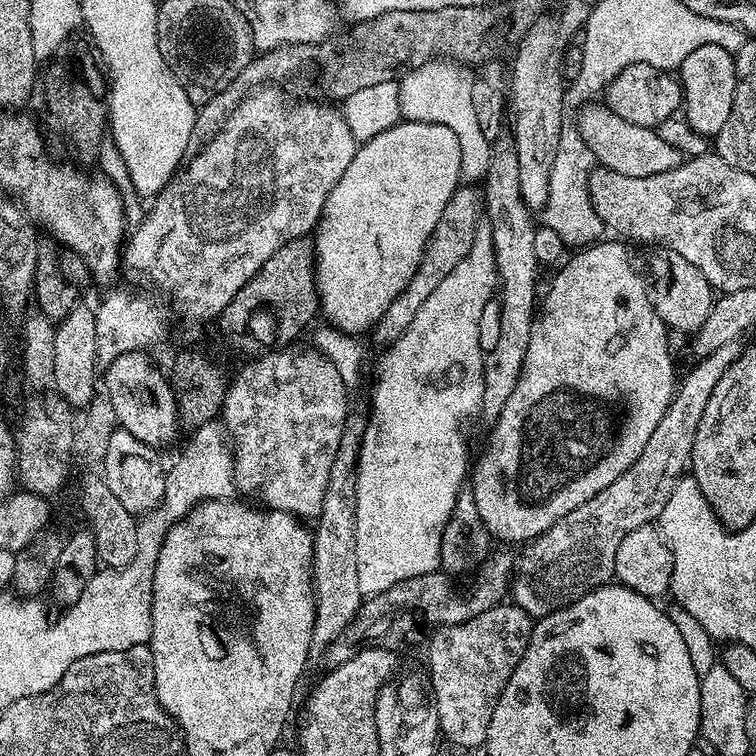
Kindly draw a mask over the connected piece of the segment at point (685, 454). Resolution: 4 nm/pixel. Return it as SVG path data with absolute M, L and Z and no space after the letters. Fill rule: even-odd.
M731 340L726 346L718 346L714 354L697 359L685 376L683 373L662 422L658 422L658 430L650 434L650 442L646 442L646 450L638 454L634 466L614 478L606 490L558 518L554 526L525 547L528 549L514 564L510 596L528 616L548 616L615 577L614 558L618 546L622 546L622 538L626 538L630 530L652 524L666 506L676 483L689 471L694 434L698 434L698 422L702 422L706 402L710 402L710 394L714 394L718 378L726 374L741 351L741 341Z

